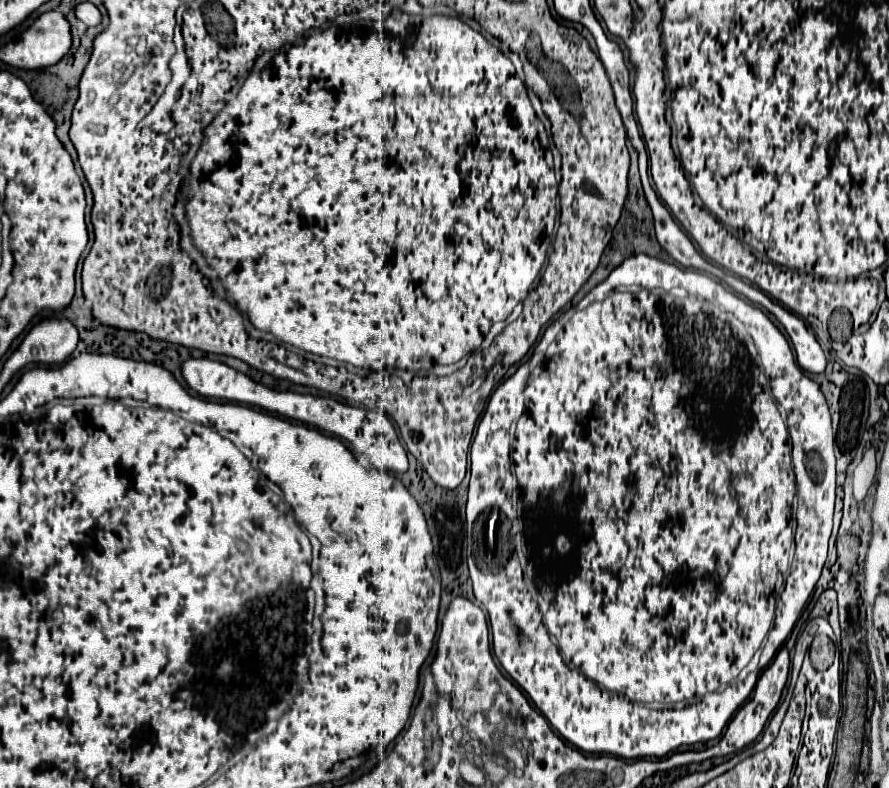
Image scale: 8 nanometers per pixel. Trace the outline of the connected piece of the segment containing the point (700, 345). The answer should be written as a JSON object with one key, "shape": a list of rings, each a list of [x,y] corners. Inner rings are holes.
{"shape":[[[637,254],[637,256],[627,258],[601,284],[597,284],[577,306],[564,311],[558,319],[553,321],[537,343],[531,357],[525,364],[523,363],[523,366],[509,380],[499,384],[499,388],[489,398],[487,410],[485,410],[481,422],[479,422],[477,436],[475,436],[473,446],[471,446],[471,476],[469,480],[469,500],[467,500],[467,518],[473,518],[473,528],[471,528],[473,530],[473,566],[469,566],[469,572],[471,572],[471,580],[473,580],[473,594],[475,594],[477,602],[487,610],[488,620],[491,622],[491,634],[493,634],[493,652],[495,652],[497,660],[501,662],[503,670],[519,684],[521,690],[525,690],[529,694],[529,698],[533,700],[537,710],[549,720],[549,724],[569,744],[573,744],[575,748],[579,748],[583,752],[589,752],[589,754],[613,754],[613,756],[619,756],[619,758],[625,758],[625,760],[663,758],[669,752],[677,750],[679,746],[691,746],[695,742],[707,742],[707,740],[717,738],[723,732],[723,728],[727,726],[727,722],[731,720],[731,716],[737,712],[737,708],[749,698],[749,694],[754,689],[759,674],[763,670],[762,668],[771,663],[777,650],[781,648],[781,644],[791,634],[797,618],[801,616],[801,610],[803,610],[805,602],[809,600],[809,596],[811,596],[811,592],[813,592],[813,588],[815,588],[815,584],[821,576],[821,570],[823,570],[823,564],[825,564],[828,555],[828,542],[829,536],[831,536],[831,526],[833,526],[836,499],[836,457],[835,452],[833,452],[835,445],[835,434],[831,430],[831,414],[829,414],[829,408],[827,408],[827,402],[825,402],[825,396],[823,396],[819,384],[809,380],[803,374],[803,370],[797,366],[797,362],[793,358],[793,352],[791,352],[791,346],[789,346],[787,338],[779,332],[779,328],[769,320],[769,316],[761,308],[751,306],[747,300],[729,292],[725,286],[721,286],[717,280],[713,280],[711,276],[707,276],[703,272],[679,268],[675,264],[663,262],[659,258],[651,258],[647,254]],[[515,510],[517,510],[517,524],[523,522],[521,524],[523,526],[523,548],[517,554],[521,558],[521,566],[519,566],[519,560],[513,560],[515,550],[513,550],[513,542],[511,542],[511,530],[509,530],[509,538],[497,538],[497,542],[505,542],[505,544],[501,548],[495,548],[495,536],[505,536],[505,532],[495,532],[495,526],[501,526],[503,522],[513,526]],[[551,534],[553,534],[553,566],[551,566]]]}

